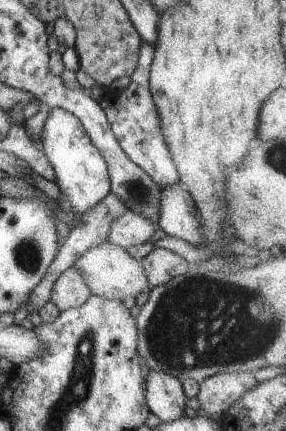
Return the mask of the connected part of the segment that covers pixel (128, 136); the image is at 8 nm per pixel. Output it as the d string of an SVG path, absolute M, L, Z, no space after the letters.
M142 42L138 68L129 77L129 86L116 96L115 101L102 98L100 106L108 118L114 137L118 140L126 156L136 166L142 168L154 180L155 184L168 186L168 184L177 184L180 181L168 146L164 142L164 134L160 130L160 118L158 118L158 112L156 112L156 106L154 106L152 94L149 90L150 66L152 66L152 60L154 60L154 48L155 46L152 46L152 44Z

